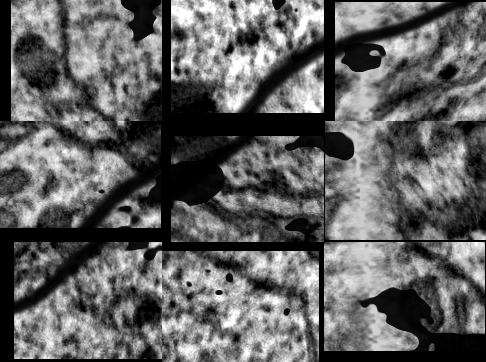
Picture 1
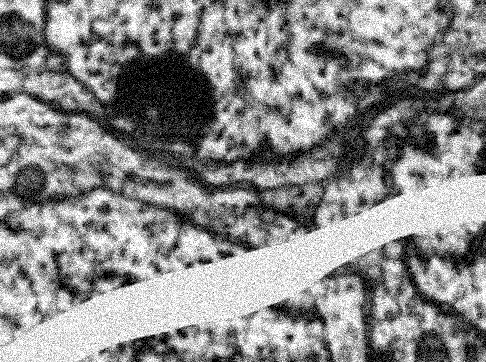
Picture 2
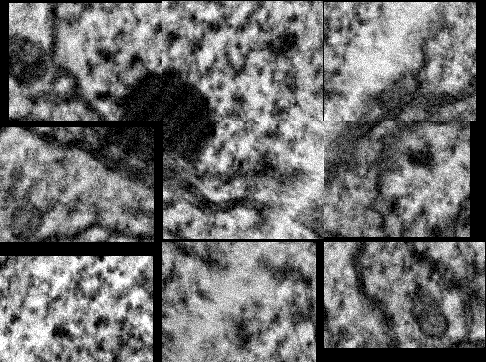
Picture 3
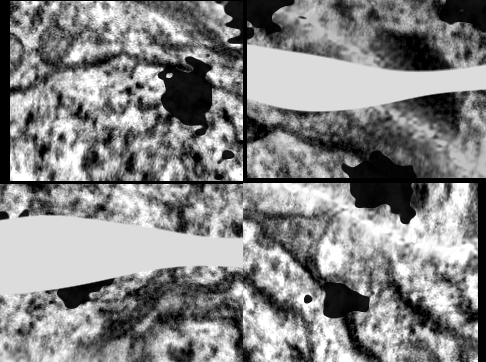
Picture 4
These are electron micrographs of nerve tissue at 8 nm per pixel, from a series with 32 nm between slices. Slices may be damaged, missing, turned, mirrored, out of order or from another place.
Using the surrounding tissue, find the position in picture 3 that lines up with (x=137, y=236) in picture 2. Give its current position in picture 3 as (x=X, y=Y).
(x=132, y=282)

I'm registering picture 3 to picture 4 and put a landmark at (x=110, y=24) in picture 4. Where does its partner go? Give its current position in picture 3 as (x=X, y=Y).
(x=82, y=196)

